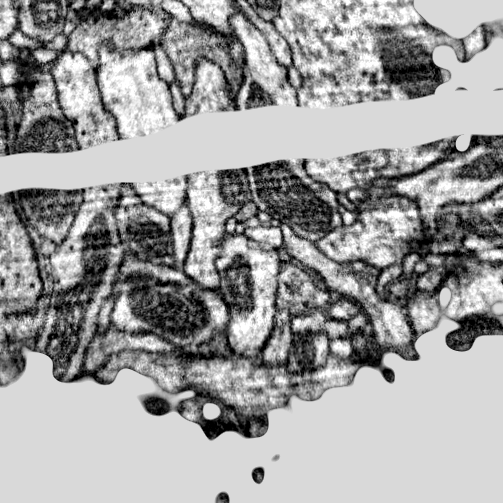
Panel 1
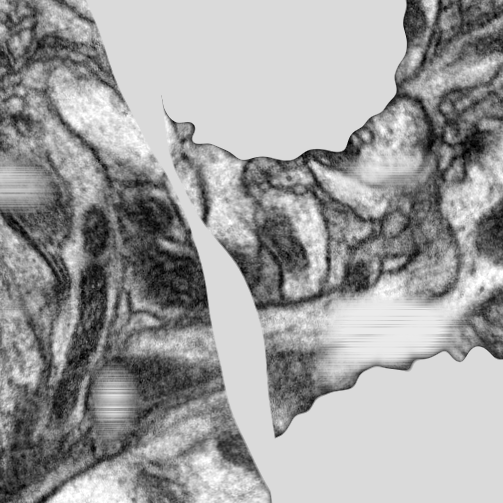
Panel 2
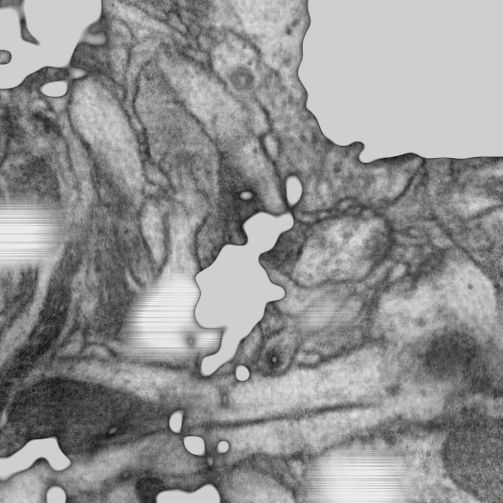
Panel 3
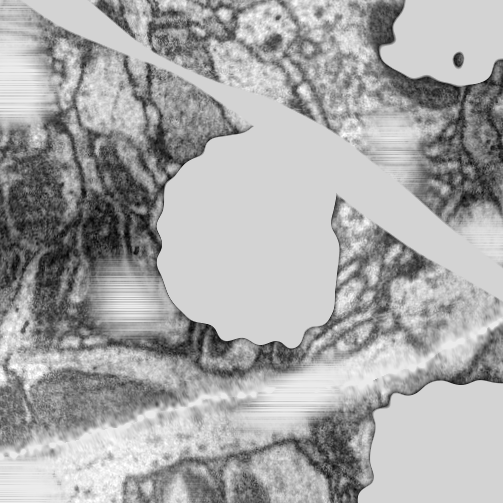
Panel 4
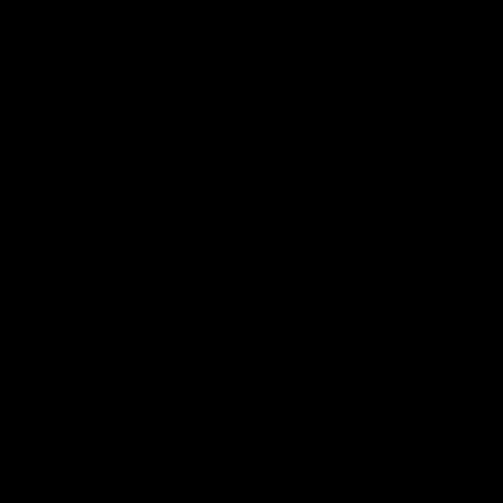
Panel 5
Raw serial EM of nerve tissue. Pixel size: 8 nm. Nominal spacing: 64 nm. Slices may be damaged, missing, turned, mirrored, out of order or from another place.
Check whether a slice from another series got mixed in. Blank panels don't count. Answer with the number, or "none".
none

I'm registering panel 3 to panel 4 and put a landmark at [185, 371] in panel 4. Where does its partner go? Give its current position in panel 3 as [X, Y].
[179, 384]

